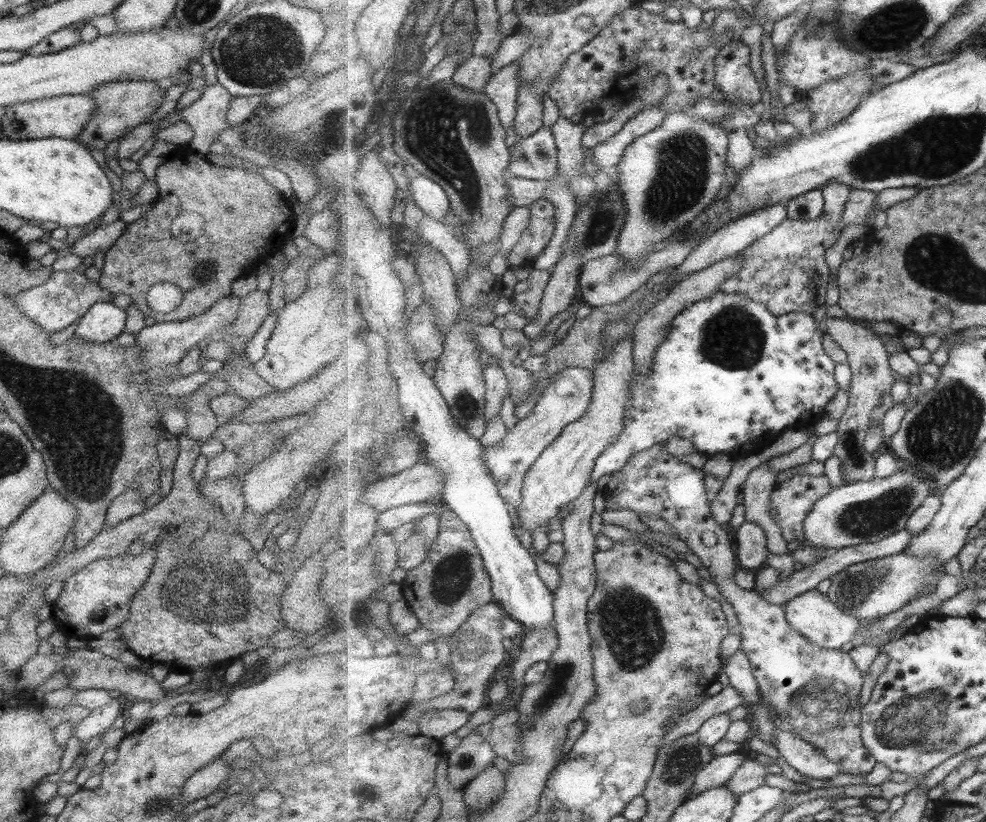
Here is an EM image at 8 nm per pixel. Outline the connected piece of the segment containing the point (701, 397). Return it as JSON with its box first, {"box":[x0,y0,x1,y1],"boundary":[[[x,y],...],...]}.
{"box":[594,290,841,481],"boundary":[[[723,290],[714,293],[708,299],[687,306],[682,311],[682,314],[676,317],[668,339],[665,340],[663,346],[660,346],[653,368],[651,368],[651,374],[649,376],[643,376],[643,374],[635,376],[633,398],[631,405],[627,409],[628,425],[626,425],[624,433],[618,437],[618,441],[614,441],[612,446],[608,447],[608,450],[604,451],[604,454],[600,456],[594,473],[595,480],[598,481],[607,474],[612,475],[614,472],[621,472],[631,462],[631,458],[636,452],[650,450],[656,444],[662,444],[662,442],[668,443],[672,436],[682,436],[686,440],[692,440],[698,450],[711,455],[730,453],[734,452],[734,450],[742,450],[742,448],[754,448],[757,451],[760,449],[759,444],[764,444],[766,440],[772,440],[772,438],[778,438],[788,429],[812,426],[821,420],[825,420],[828,406],[833,403],[841,390],[840,384],[836,380],[837,363],[830,354],[827,354],[827,350],[824,347],[824,338],[827,333],[820,330],[820,325],[814,319],[814,314],[791,312],[782,316],[774,315],[766,303],[754,301],[746,294],[726,293]]]}

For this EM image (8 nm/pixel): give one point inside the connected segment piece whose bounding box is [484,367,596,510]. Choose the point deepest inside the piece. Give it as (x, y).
(567, 400)

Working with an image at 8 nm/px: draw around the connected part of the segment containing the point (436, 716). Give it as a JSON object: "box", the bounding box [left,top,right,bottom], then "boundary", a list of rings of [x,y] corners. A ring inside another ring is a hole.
{"box":[417,710,472,739],"boundary":[[[431,710],[426,711],[417,723],[422,726],[424,735],[441,739],[464,728],[472,716],[472,713],[462,710]]]}

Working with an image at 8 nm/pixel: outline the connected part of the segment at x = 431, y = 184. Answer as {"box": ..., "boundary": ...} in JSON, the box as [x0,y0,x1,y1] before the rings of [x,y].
{"box":[408,170,452,221],"boundary":[[[408,170],[410,188],[418,204],[425,210],[427,216],[432,216],[438,221],[444,220],[444,215],[452,211],[448,191],[429,176],[416,173],[416,170]]]}

